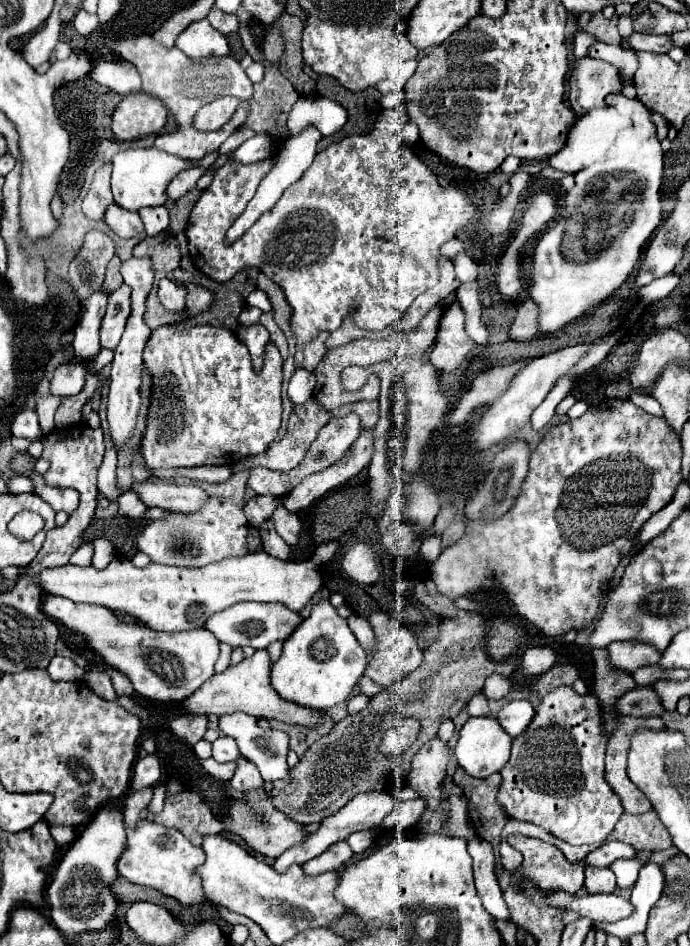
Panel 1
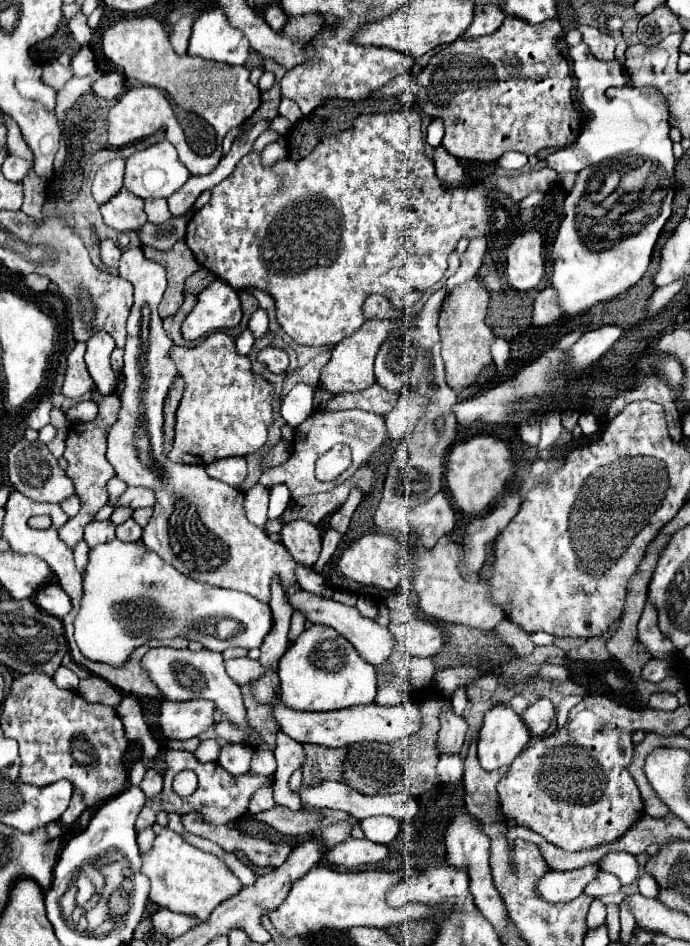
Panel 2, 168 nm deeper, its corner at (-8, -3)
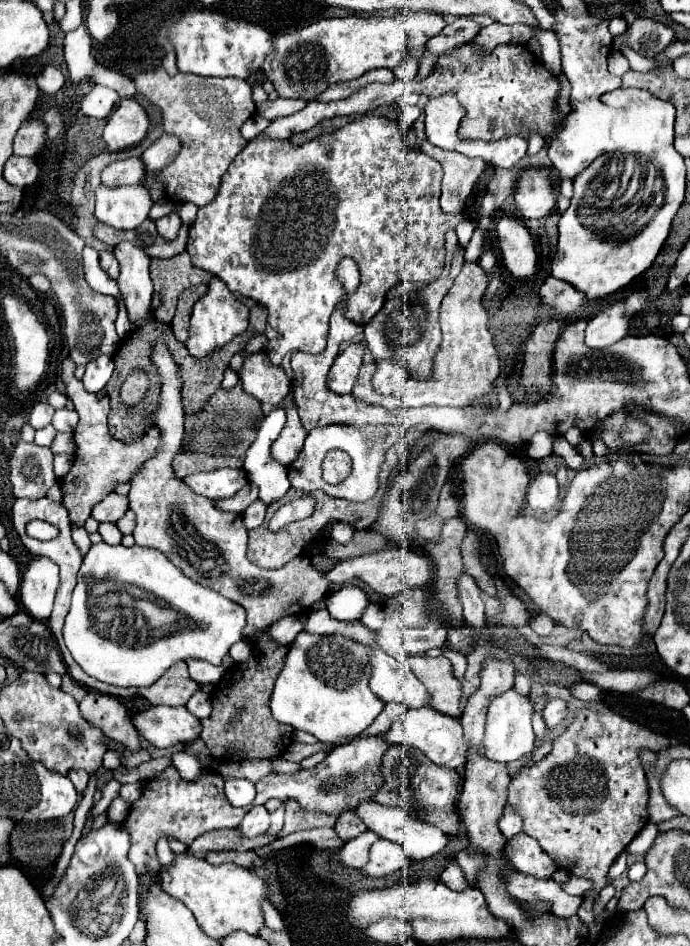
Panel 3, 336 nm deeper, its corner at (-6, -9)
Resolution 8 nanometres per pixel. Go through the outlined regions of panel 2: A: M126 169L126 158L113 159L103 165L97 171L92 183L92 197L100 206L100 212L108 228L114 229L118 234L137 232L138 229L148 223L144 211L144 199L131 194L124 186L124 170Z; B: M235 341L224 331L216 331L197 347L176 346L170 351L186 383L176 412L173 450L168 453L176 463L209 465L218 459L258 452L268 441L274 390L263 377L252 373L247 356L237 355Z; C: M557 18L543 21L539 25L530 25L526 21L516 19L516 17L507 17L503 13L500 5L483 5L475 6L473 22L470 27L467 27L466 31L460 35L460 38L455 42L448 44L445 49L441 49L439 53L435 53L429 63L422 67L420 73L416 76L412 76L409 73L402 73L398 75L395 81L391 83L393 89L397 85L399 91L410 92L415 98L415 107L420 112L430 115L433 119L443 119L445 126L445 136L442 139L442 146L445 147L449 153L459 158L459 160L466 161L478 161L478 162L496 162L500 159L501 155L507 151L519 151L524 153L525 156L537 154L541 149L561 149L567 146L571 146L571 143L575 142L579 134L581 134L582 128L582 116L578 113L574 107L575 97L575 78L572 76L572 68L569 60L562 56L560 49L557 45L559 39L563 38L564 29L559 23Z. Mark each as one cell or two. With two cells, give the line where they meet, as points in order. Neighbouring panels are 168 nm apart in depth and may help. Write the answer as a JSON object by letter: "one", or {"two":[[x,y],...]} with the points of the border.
{"A":{"two":[[123,185],[112,197],[100,206]]},"B":"one","C":{"two":[[506,18],[495,30],[488,34],[472,38],[460,38]]}}

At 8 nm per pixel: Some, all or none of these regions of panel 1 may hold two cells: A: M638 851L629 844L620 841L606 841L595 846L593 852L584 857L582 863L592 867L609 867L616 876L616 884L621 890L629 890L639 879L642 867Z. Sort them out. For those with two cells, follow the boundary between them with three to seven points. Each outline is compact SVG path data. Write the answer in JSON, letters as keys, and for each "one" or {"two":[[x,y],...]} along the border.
{"A":{"two":[[637,857],[615,859],[607,866]]}}

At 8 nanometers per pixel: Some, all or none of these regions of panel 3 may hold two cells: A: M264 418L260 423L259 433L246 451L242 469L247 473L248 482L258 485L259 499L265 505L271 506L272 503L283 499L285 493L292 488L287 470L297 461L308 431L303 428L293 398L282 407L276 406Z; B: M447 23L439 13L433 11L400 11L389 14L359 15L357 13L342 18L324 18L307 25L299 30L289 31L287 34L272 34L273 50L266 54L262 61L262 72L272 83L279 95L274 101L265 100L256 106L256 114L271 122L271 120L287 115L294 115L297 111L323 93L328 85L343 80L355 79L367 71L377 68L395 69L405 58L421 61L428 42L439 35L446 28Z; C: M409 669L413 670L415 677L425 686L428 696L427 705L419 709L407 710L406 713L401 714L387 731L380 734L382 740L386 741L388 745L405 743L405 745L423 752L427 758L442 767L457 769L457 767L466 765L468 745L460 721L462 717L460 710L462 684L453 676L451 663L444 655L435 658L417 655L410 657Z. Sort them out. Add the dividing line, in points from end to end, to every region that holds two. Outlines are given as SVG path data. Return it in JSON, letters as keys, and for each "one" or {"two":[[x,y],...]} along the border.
{"A":{"two":[[284,406],[287,420],[271,444],[269,454],[278,464],[282,464],[287,468]]},"B":{"two":[[277,97],[285,96],[310,100]]},"C":{"two":[[425,706],[429,706],[459,720]]}}

